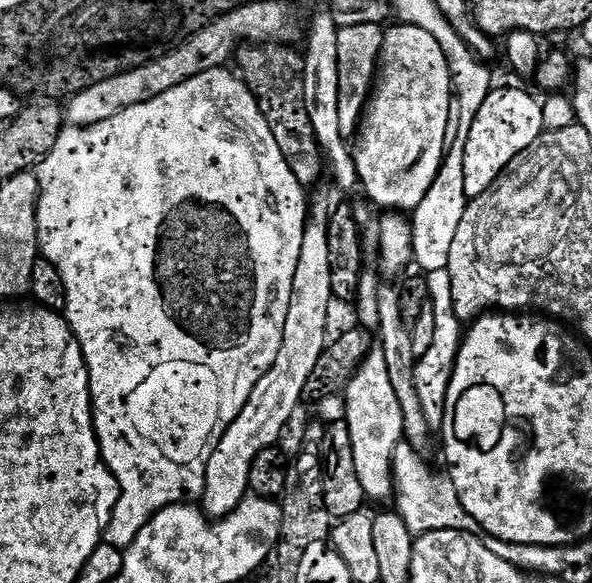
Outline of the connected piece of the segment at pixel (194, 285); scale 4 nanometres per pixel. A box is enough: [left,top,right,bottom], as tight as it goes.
[37,69,309,548]

